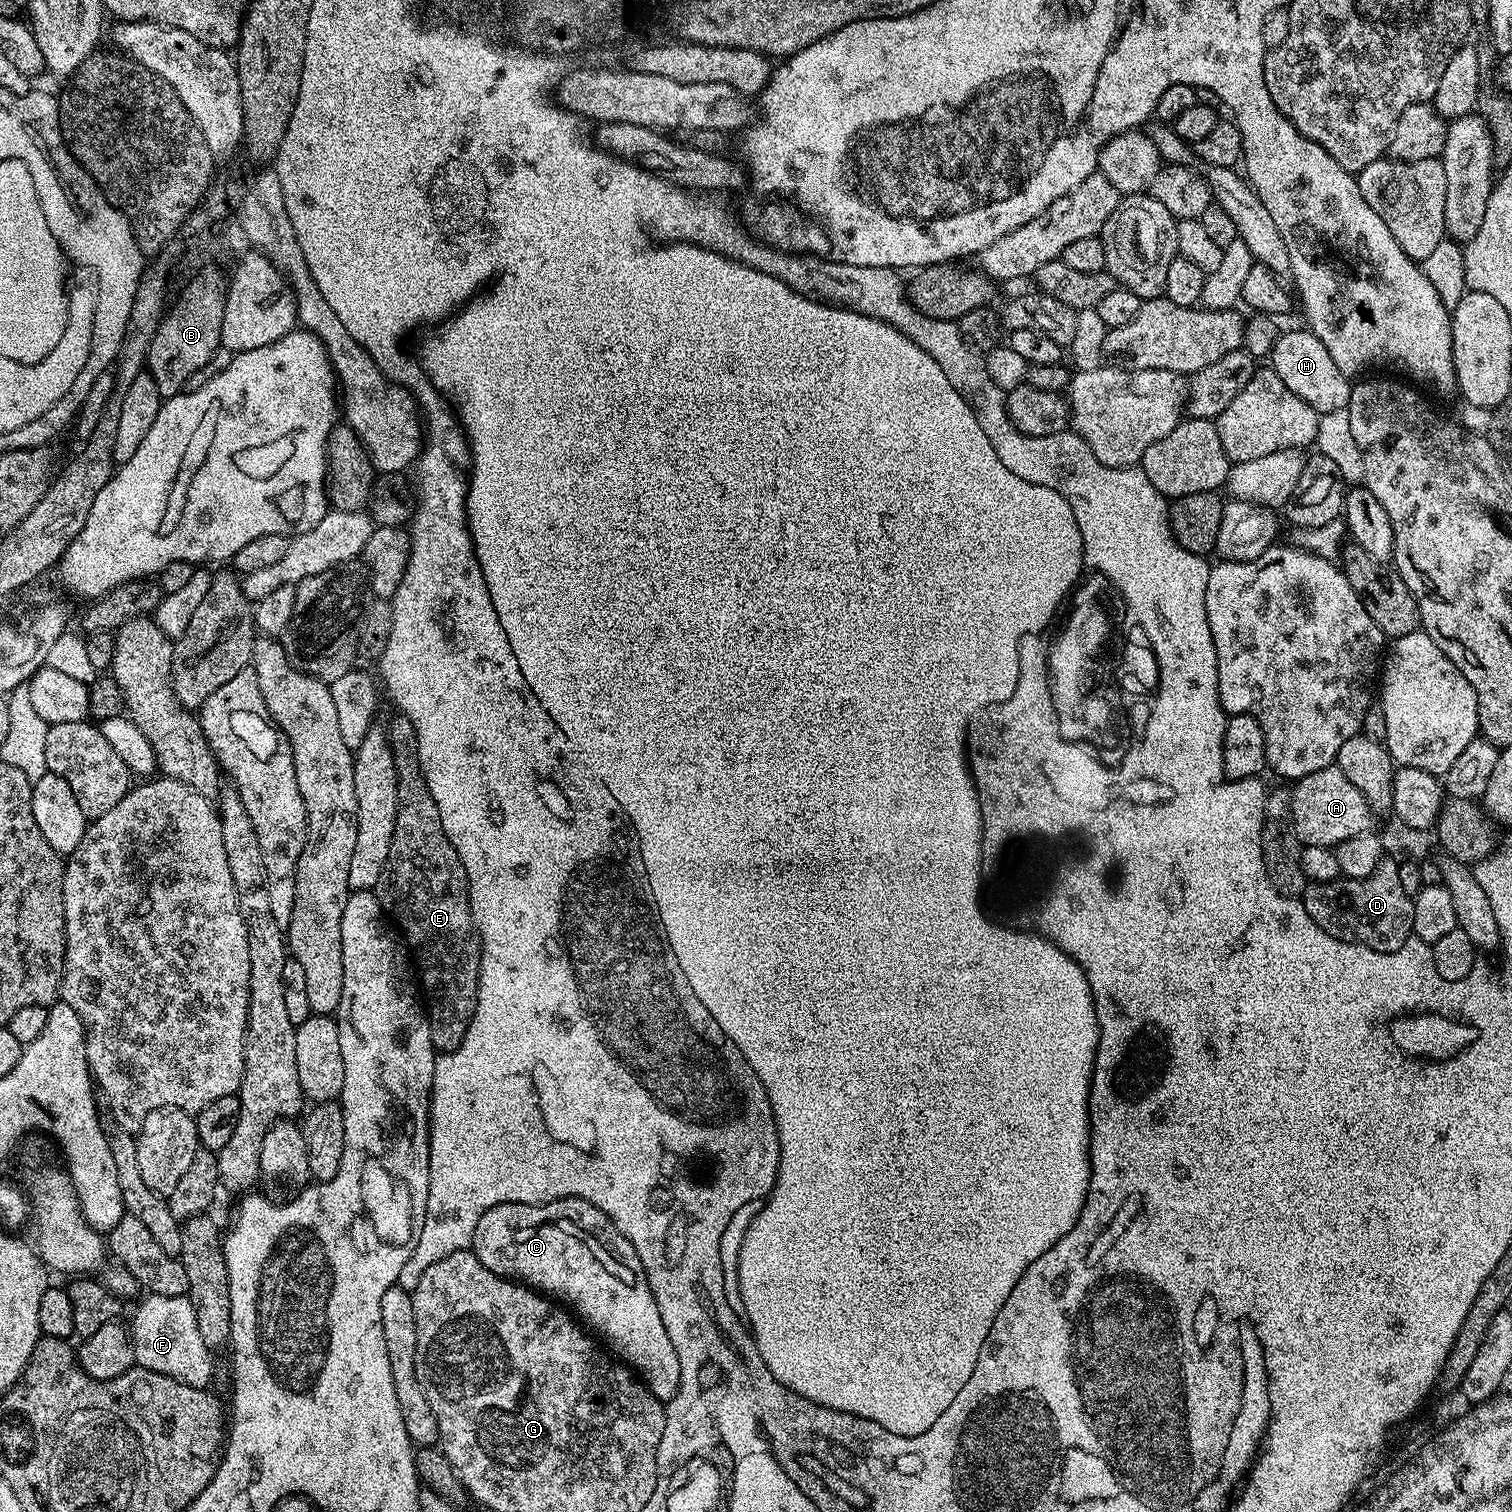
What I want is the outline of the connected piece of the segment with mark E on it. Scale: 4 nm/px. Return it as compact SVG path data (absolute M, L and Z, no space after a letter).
M396 714L392 721L387 721L386 727L390 750L394 754L394 770L398 774L398 814L394 822L394 838L390 842L390 858L386 858L382 878L374 891L380 900L380 907L390 914L391 919L392 916L396 919L395 927L404 931L403 939L414 957L414 964L418 969L418 984L426 1001L432 1044L437 1053L450 1054L455 1048L459 1048L462 1038L466 1038L470 1022L476 1017L480 989L481 933L476 931L476 923L472 920L466 870L450 838L446 838L446 830L442 830L438 806L426 786L426 778L418 758L418 734L414 734L414 722L410 722L410 718L402 714Z

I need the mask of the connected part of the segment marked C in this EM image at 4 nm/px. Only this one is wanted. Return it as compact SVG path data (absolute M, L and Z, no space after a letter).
M579 1196L549 1204L499 1204L478 1218L471 1251L486 1270L517 1281L571 1309L643 1380L654 1398L667 1402L680 1393L682 1366L678 1362L678 1350L674 1350L674 1342L670 1342L670 1334L666 1326L662 1326L662 1314L658 1314L658 1302L650 1290L642 1262L632 1243L596 1204L581 1200Z

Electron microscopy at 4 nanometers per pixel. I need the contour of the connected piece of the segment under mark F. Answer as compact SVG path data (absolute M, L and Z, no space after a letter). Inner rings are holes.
M148 1294L145 1297L130 1319L137 1365L158 1374L166 1374L186 1386L208 1388L212 1380L213 1353L198 1335L198 1321L194 1318L192 1303L187 1296Z

